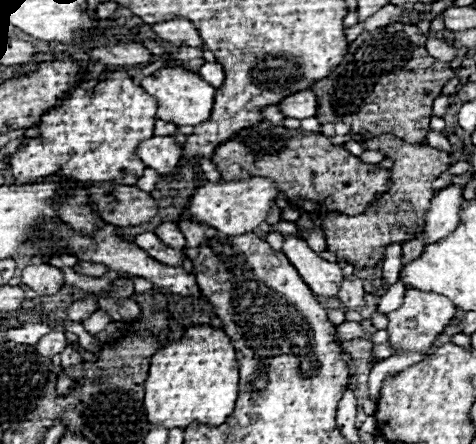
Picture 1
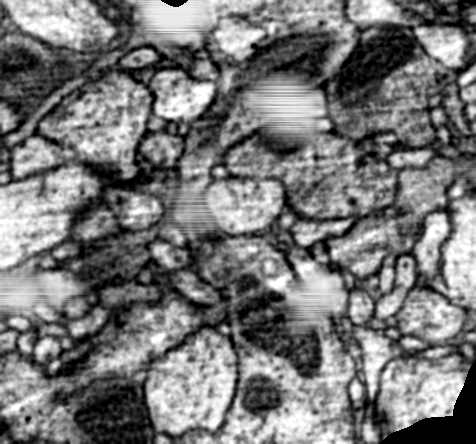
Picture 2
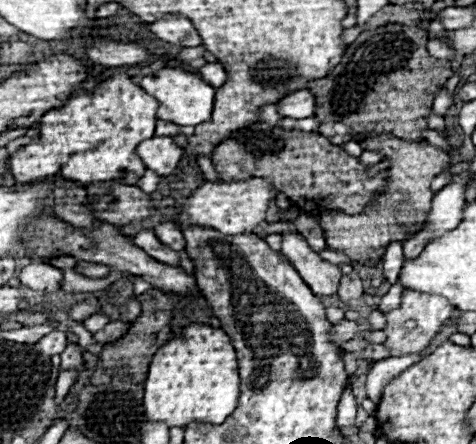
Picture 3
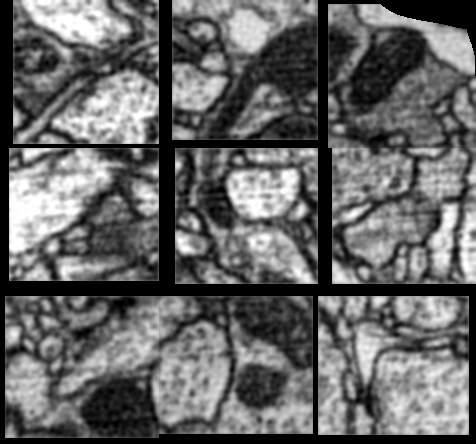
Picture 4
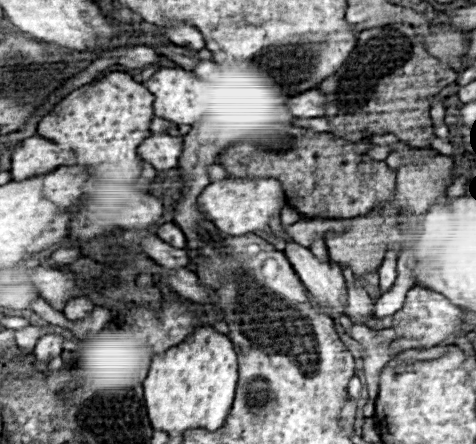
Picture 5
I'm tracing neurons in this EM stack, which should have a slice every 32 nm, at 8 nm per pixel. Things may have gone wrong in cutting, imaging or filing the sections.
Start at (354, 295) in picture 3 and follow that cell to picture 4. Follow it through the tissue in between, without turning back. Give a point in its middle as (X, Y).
(356, 303)

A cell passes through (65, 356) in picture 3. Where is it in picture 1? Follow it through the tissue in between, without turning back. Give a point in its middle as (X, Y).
(71, 357)

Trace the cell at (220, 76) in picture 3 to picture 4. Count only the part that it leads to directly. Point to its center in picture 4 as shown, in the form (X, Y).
(214, 62)

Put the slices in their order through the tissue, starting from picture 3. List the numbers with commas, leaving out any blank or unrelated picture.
3, 1, 5, 2, 4

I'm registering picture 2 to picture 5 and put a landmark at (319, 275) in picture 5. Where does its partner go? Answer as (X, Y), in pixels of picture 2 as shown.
(319, 275)

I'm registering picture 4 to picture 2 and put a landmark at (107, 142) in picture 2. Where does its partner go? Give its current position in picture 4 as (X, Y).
(120, 138)

